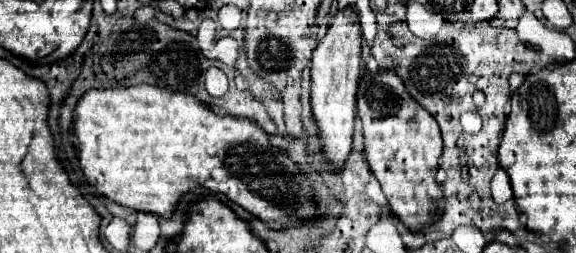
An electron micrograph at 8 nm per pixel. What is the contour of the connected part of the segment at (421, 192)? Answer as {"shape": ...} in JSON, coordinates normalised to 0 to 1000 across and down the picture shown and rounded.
{"shape":[[[656,269],[653,292],[632,277],[622,316],[618,403],[628,474],[632,609],[646,688],[670,767],[677,830],[712,909],[729,909],[733,893],[750,885],[771,822],[767,751],[757,719],[767,538],[753,458],[708,372],[698,308],[684,277],[667,269]]]}

